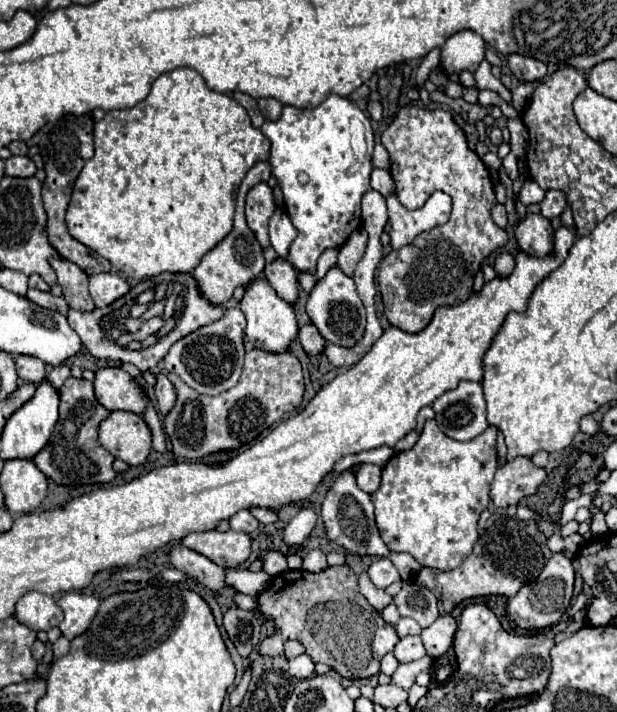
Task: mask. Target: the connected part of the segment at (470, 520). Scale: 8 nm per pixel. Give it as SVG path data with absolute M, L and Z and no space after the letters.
M427 420L421 438L411 450L395 454L381 470L381 486L371 494L375 506L375 520L383 542L391 552L407 552L421 566L435 570L453 570L473 550L479 538L477 522L481 512L489 506L489 488L497 470L497 428L489 426L481 436L457 442L445 436L435 420Z

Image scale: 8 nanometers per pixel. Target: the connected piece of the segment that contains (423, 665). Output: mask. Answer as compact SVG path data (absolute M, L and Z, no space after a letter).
M425 656L421 660L415 660L415 662L407 662L407 664L401 664L393 676L391 676L391 682L403 690L409 690L413 684L415 684L415 678L417 674L421 672L429 672L433 666L433 658Z

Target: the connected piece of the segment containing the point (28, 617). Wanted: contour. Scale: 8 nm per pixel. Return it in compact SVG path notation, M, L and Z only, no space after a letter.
M27 592L17 602L15 618L33 630L47 632L47 630L59 626L59 622L63 620L63 612L57 606L53 596L47 596L41 592Z

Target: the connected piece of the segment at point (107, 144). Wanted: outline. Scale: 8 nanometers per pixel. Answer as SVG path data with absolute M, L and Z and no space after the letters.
M177 68L173 72L161 74L153 82L153 88L143 102L139 102L137 106L127 108L127 110L107 112L93 128L93 140L95 140L95 156L85 162L85 166L73 186L73 194L71 194L71 202L69 202L69 210L67 210L69 234L75 240L79 240L81 244L85 244L87 248L91 248L93 252L97 252L99 256L107 258L111 262L113 270L121 270L125 276L135 278L135 280L151 278L161 272L193 272L197 268L197 264L201 262L201 258L231 232L237 188L239 188L241 180L245 178L247 170L255 162L269 158L269 148L271 148L269 140L261 134L261 130L251 126L247 110L241 104L237 104L231 96L209 90L205 80L201 78L201 74L197 74L193 68Z

